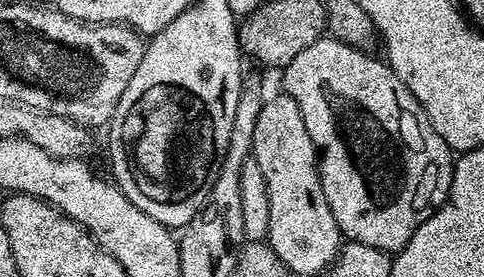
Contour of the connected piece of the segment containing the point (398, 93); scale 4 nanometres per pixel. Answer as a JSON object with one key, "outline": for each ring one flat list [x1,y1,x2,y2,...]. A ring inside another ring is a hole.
{"outline":[[323,37,317,39,304,53,300,53,281,72,285,94,291,95,300,105,300,113,304,117,304,126,308,129,308,137,312,137,314,147,318,150,318,176,324,189,324,197,328,197,328,209,332,209,332,217,336,217,336,225,342,230,343,236,352,243,364,243,372,245,376,249,387,253,397,253,402,246,432,217,434,212,446,202,446,195,450,191,450,182,454,176,455,152,432,129,430,119,424,113,424,109,416,101,416,97,402,84,400,77,390,68,390,64,381,58,373,59,373,54,360,51,356,47,349,47,339,42,338,39]]}

